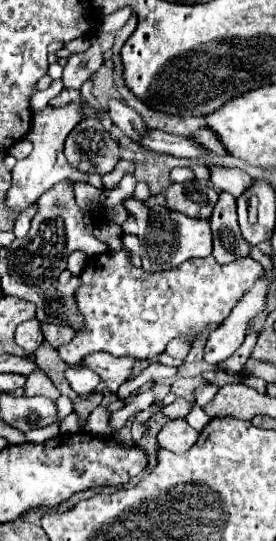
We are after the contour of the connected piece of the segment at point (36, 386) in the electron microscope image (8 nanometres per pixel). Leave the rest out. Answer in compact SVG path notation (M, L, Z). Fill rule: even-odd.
M36 371L36 375L28 375L24 389L26 389L28 397L42 395L42 397L48 397L52 401L56 401L60 397L60 391L52 385L52 381L44 375L44 371Z

